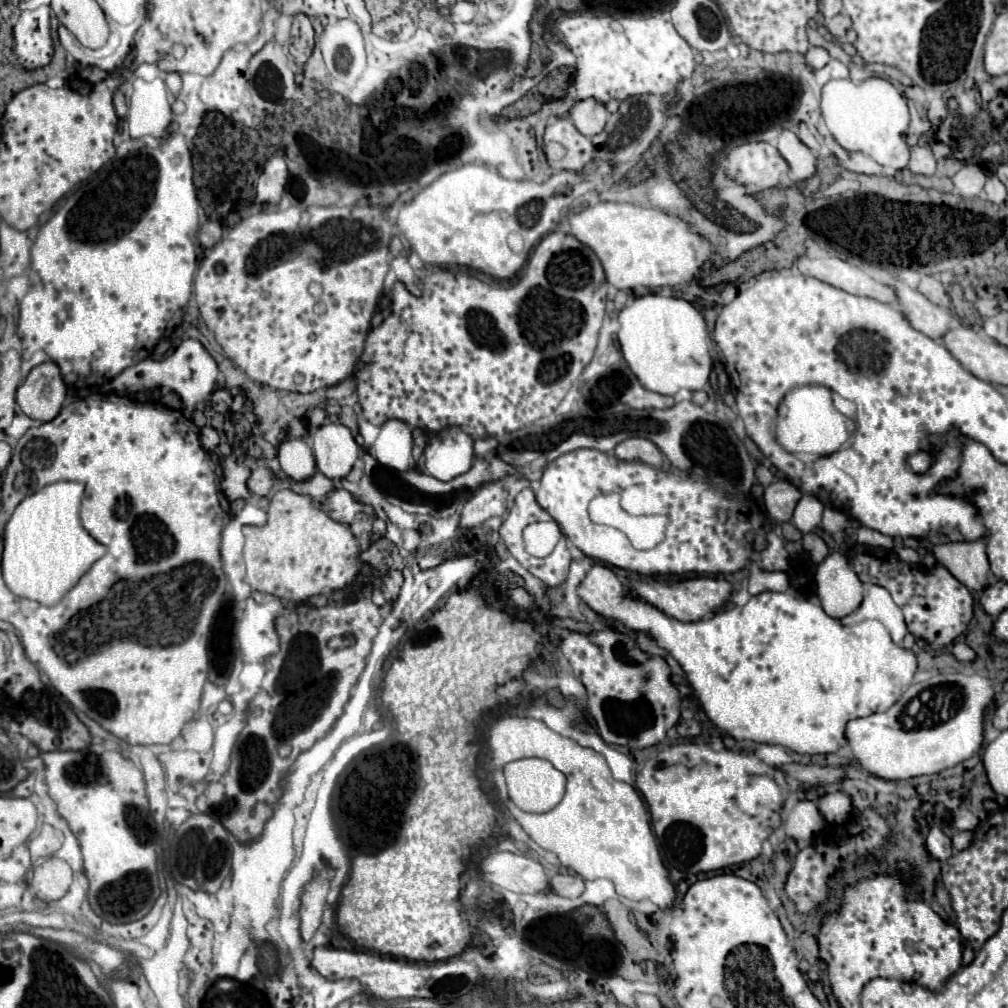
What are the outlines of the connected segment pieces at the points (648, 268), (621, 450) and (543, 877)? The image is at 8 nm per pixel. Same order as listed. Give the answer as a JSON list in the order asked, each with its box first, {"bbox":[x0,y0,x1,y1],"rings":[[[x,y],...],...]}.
[{"bbox":[568,202,714,290],"rings":[[[600,202],[568,218],[570,232],[600,258],[606,280],[618,290],[684,286],[714,254],[714,246],[676,214],[636,204]]]},{"bbox":[616,438,662,466],"rings":[[[628,438],[616,446],[616,456],[620,460],[638,460],[650,466],[662,466],[662,452],[648,438]]]},{"bbox":[480,852,550,894],"rings":[[[488,852],[480,860],[482,878],[498,888],[520,894],[550,894],[550,876],[544,866],[528,856]]]}]

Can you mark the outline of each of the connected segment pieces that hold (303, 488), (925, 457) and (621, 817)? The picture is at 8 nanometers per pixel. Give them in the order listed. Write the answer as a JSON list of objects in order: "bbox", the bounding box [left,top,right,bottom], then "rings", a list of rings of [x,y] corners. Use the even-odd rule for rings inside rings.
[{"bbox":[286,472,340,498],"rings":[[[316,472],[308,482],[290,482],[286,480],[286,484],[292,486],[292,490],[300,492],[300,494],[308,494],[312,498],[324,498],[328,496],[328,492],[332,492],[332,488],[340,488],[338,480],[332,480],[320,472]]]},{"bbox":[908,452,932,472],"rings":[[[918,452],[908,458],[908,464],[914,472],[926,472],[930,468],[930,462],[932,462],[932,458],[928,452]]]},{"bbox":[488,714,678,910],"rings":[[[512,714],[500,716],[488,732],[490,744],[490,764],[494,784],[504,800],[504,806],[514,816],[514,820],[524,828],[524,832],[544,850],[558,856],[562,866],[572,868],[584,880],[606,878],[612,880],[616,892],[632,902],[650,900],[658,908],[668,910],[678,902],[678,890],[672,882],[666,866],[662,864],[656,836],[650,828],[648,810],[638,794],[638,790],[626,782],[612,778],[606,760],[590,750],[578,746],[574,740],[552,732],[544,722],[532,718],[518,718]],[[522,758],[542,758],[552,762],[552,766],[564,772],[568,784],[562,802],[546,814],[522,812],[506,796],[502,768],[508,762]]]}]

